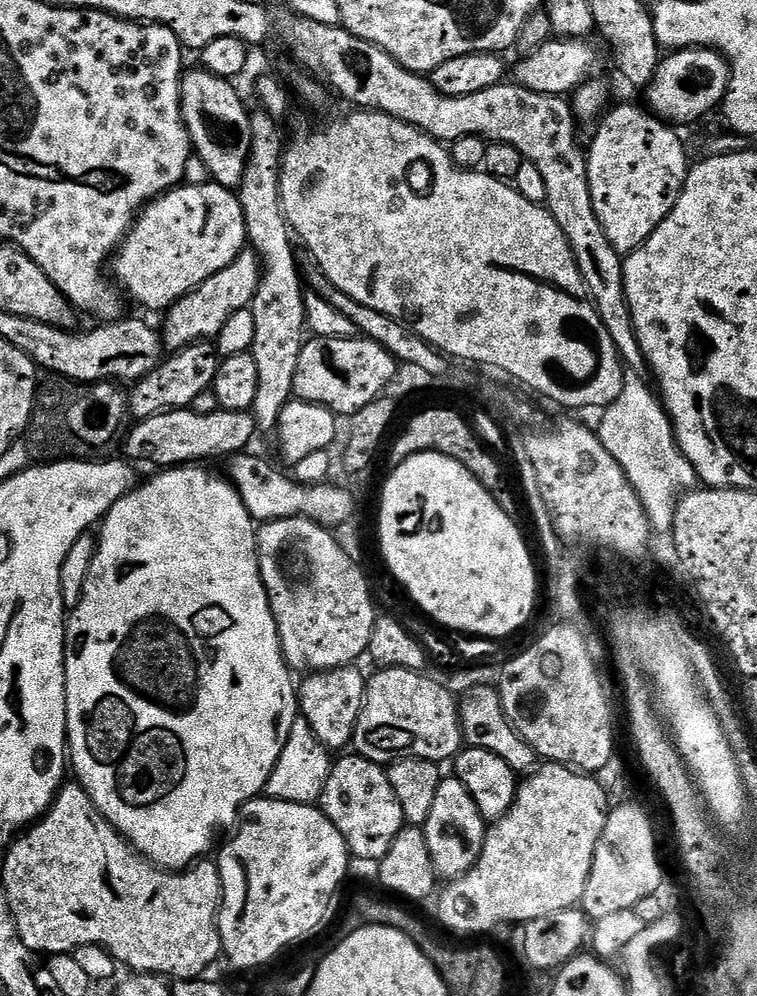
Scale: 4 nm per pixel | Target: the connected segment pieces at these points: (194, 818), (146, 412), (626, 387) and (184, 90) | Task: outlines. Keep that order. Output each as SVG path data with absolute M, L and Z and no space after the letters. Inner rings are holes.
M181 466L169 468L161 471L153 480L127 492L120 501L109 510L107 516L102 521L102 527L98 532L98 543L96 545L96 556L92 560L92 565L88 571L88 580L84 584L84 594L80 597L78 606L71 609L70 615L66 620L64 629L64 681L66 682L66 726L68 727L67 751L72 752L72 768L76 771L75 779L81 788L90 794L94 806L98 806L100 813L111 822L117 830L121 832L125 840L132 845L136 851L141 852L145 858L165 870L187 870L197 863L201 858L207 857L212 848L212 843L216 840L216 832L223 828L228 828L232 823L237 823L242 809L249 800L255 800L267 789L270 774L276 769L278 758L290 738L290 730L294 722L298 719L298 684L294 679L294 673L288 667L288 662L284 658L284 651L280 645L280 635L276 619L272 613L272 601L268 598L268 591L262 582L260 573L260 557L258 555L258 528L252 516L247 512L243 505L242 498L236 492L235 486L223 475L215 476L212 472L207 472L204 466Z
M208 342L179 349L175 354L169 355L152 375L131 385L132 397L127 397L127 411L133 416L133 421L139 422L146 418L154 418L163 412L175 412L177 408L191 409L195 405L192 403L204 391L207 393L216 381L216 371L220 369L220 362L221 357Z
M625 371L622 394L603 409L598 435L602 446L610 450L614 462L622 466L630 486L634 486L653 529L668 534L676 517L676 505L684 493L697 487L698 477L678 446L661 397L653 389L653 393L648 389L644 379L641 373Z
M203 70L185 71L180 81L180 113L192 139L195 159L200 159L215 183L231 190L239 189L252 145L252 116L244 109L236 86Z

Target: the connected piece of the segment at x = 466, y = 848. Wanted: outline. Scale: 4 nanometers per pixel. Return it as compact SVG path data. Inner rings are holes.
M455 778L441 779L438 794L434 797L434 806L430 809L430 818L423 824L426 846L430 846L430 858L436 867L437 877L451 882L459 876L465 876L478 862L484 845L486 821L478 810L470 790L462 786Z

